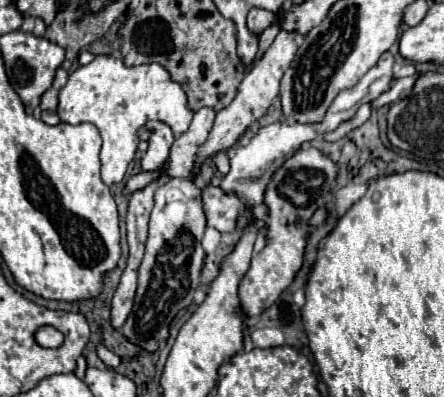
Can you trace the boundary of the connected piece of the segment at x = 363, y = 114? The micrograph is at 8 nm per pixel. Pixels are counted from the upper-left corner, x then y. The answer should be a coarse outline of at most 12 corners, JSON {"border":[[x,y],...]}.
{"border":[[363,103],[357,115],[343,123],[333,133],[327,133],[327,141],[337,141],[349,131],[357,129],[371,117],[371,103]]}

